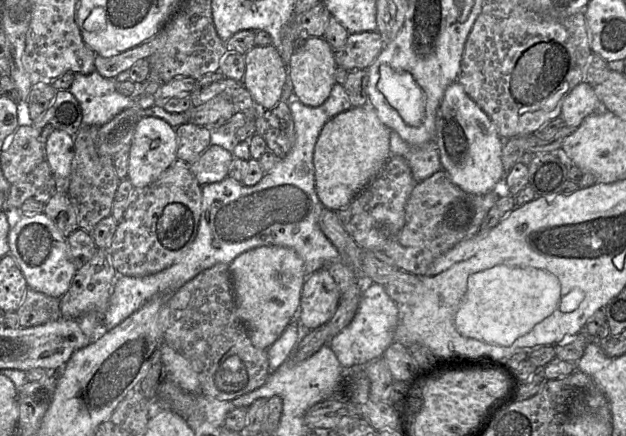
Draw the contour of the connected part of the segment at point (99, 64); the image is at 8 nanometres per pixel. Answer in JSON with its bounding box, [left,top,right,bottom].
[96,30,164,79]

